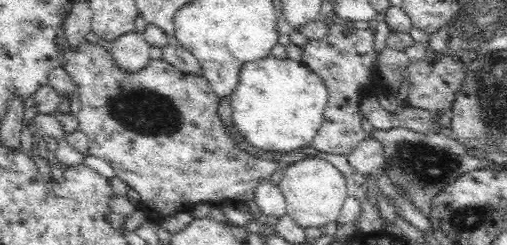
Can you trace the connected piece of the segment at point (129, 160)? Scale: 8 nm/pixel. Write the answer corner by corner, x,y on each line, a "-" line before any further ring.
82,42
80,47
74,51
63,46
63,62
65,62
65,72
70,76
73,84
76,86
78,92
78,100
80,100
80,111
77,115
77,123
80,132
83,132
88,139
88,152
96,158
102,158
104,162
108,163
108,166
112,168
114,176
121,178
134,192
138,192
140,196
139,207
146,214
149,222
161,221
174,216
174,214
180,214
182,211
188,211
191,206
196,203
208,203
208,205
214,205
219,207
225,205
230,201
245,203
246,200
252,200
255,196
255,188
262,180
267,180
269,176
272,176
274,172
286,168
289,164
281,159
266,159
263,157
256,157
249,151
240,148
236,139
230,135
226,125
220,120
220,114
218,114
218,97
213,93
212,88
209,86
207,79
204,77
192,76
182,74
178,68
174,67
171,63
164,61
164,59
151,59
146,68
140,70
139,73
130,74
125,73
124,70
118,69
116,61
112,60
112,56
109,56
109,52
104,48
104,44
94,44

